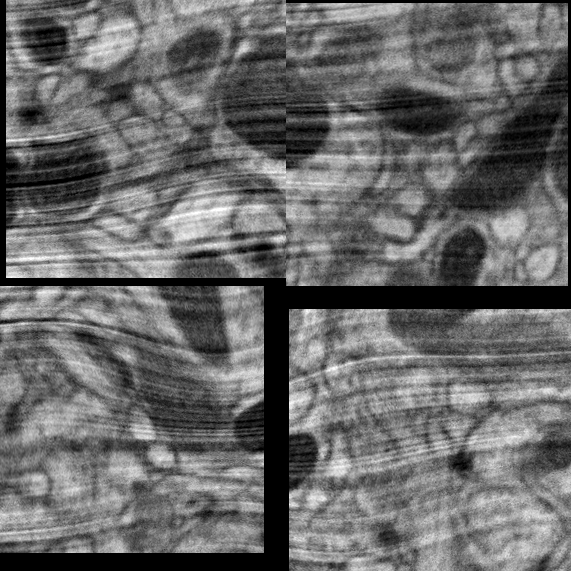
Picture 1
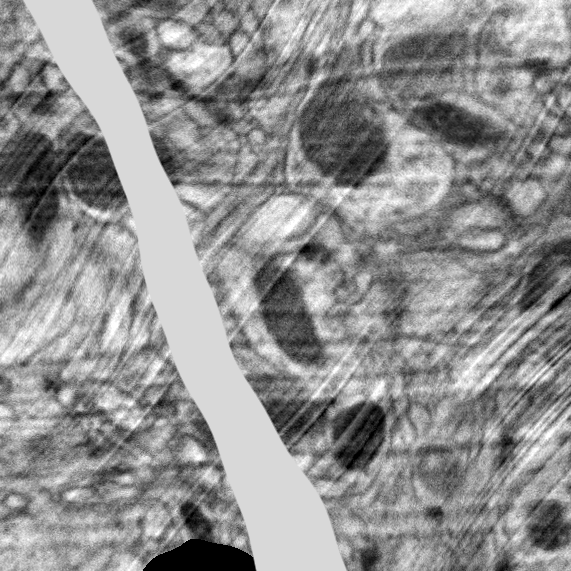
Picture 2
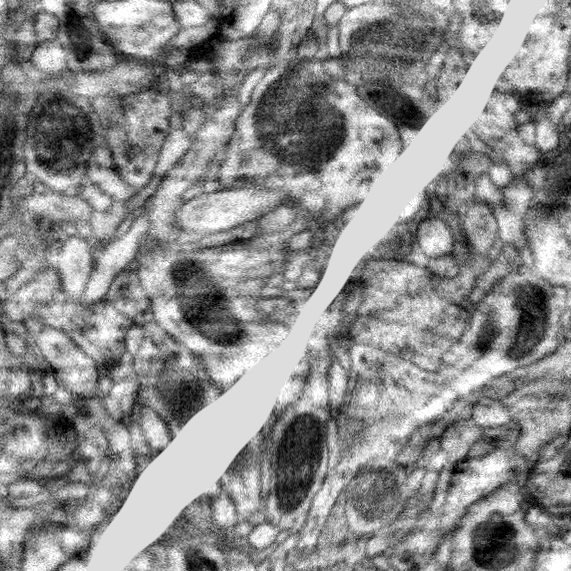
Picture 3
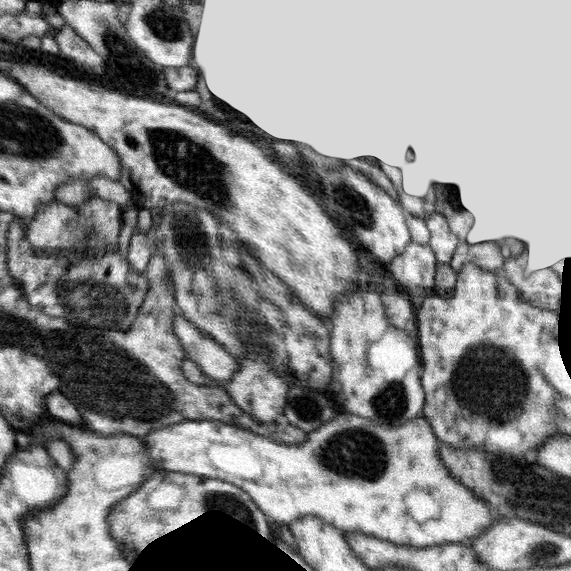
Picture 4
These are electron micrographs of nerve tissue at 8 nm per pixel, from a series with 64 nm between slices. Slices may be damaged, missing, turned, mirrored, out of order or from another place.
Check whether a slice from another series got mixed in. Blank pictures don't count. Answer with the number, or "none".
4

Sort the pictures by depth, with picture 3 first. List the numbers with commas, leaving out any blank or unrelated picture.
3, 2, 1

